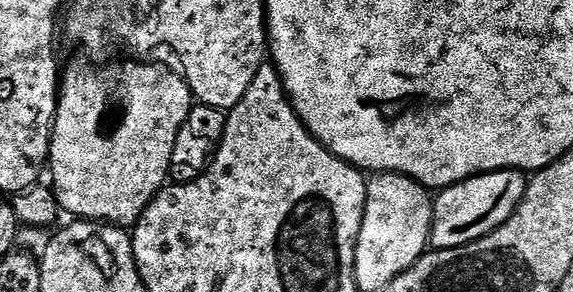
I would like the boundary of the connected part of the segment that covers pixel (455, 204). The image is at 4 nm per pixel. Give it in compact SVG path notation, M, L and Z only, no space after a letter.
M502 168L499 172L482 172L479 176L471 176L458 184L452 184L449 188L440 189L433 202L433 229L429 235L432 247L438 249L467 246L503 226L503 222L507 222L507 218L511 218L511 214L519 206L526 183L527 176L524 171Z

